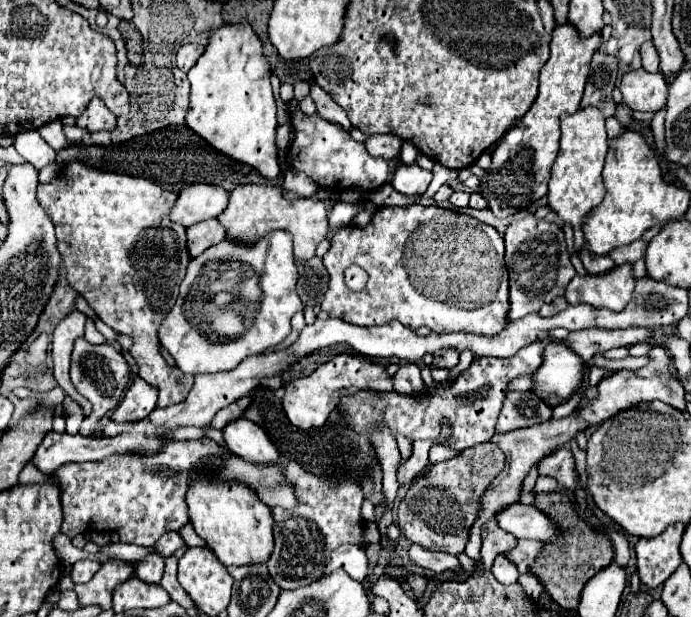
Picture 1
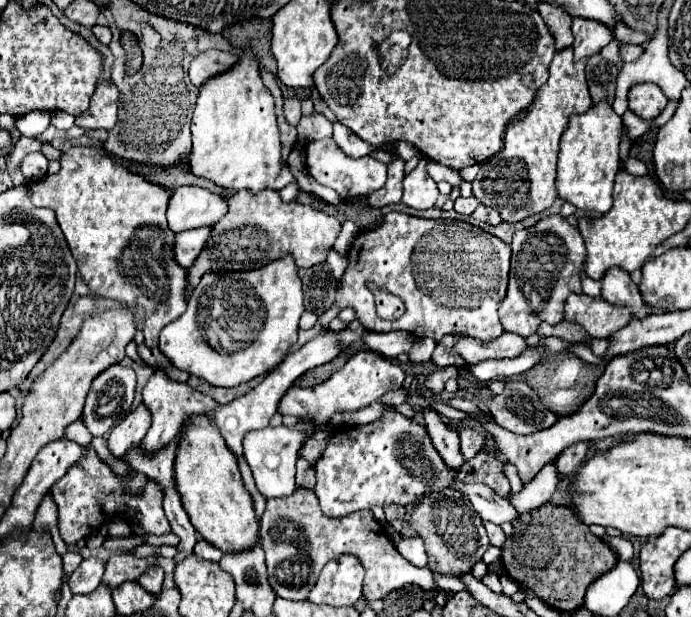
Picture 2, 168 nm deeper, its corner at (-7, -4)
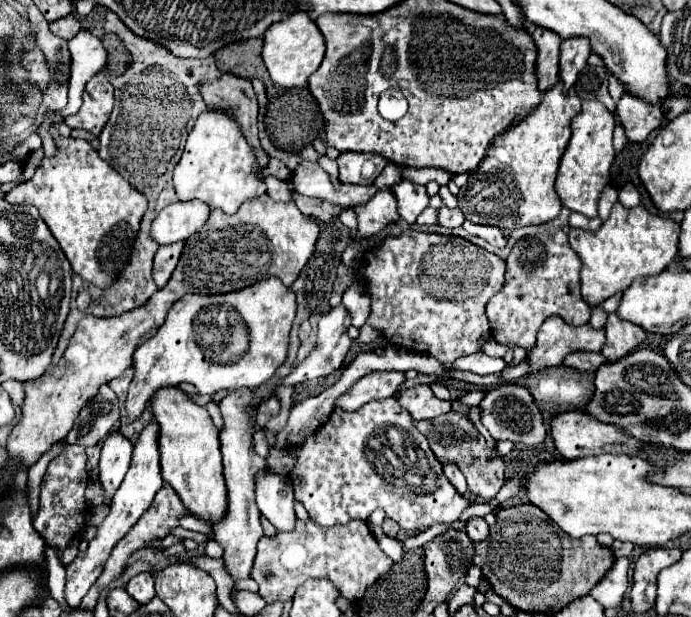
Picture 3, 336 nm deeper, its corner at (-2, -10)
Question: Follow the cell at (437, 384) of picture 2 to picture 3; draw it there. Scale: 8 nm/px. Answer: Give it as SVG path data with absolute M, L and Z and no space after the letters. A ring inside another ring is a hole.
M417 385L413 389L401 391L397 401L405 411L409 411L413 421L433 419L437 415L443 415L443 413L451 411L451 403L441 401L435 395L431 395L431 389L427 385Z

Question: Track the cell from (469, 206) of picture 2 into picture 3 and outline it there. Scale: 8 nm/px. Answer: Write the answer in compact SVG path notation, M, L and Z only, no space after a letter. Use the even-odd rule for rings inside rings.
M441 207L437 211L437 223L443 225L443 227L461 227L463 225L463 213L459 209L447 209L447 207Z

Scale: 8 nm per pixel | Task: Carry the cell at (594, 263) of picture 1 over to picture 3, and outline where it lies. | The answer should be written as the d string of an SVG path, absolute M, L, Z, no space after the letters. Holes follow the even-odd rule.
M615 313L609 315L605 331L607 331L607 339L601 353L611 363L621 361L629 353L647 345L647 333L641 327L635 327L633 323L623 323L621 319L615 319Z

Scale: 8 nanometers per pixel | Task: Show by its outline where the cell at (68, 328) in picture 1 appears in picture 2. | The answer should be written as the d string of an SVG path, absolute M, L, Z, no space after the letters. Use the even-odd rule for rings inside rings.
M80 417L78 421L74 421L74 423L66 429L64 435L66 435L68 439L72 439L72 441L78 441L80 445L90 445L90 441L92 441L92 435L90 435L90 431L86 429L82 417Z

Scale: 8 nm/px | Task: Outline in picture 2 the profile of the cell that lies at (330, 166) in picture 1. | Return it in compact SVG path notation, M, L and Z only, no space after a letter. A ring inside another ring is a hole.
M332 139L310 141L306 145L304 157L306 157L308 173L320 185L326 185L326 187L334 189L344 199L348 199L348 197L368 197L372 191L380 189L386 183L386 165L384 163L380 163L374 157L368 157L368 155L360 157L360 159L346 157L346 153L336 143L332 143Z

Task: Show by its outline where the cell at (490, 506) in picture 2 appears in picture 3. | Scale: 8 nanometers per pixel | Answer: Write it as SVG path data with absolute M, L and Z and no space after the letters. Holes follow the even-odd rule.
M381 399L367 403L353 413L335 407L327 423L323 423L315 435L307 437L301 445L289 447L289 455L295 459L289 479L295 491L295 499L303 503L313 523L323 527L345 525L353 519L367 519L375 509L383 509L389 519L393 519L405 531L423 531L437 523L453 523L471 505L463 495L459 495L447 477L443 475L441 463L429 449L427 439L419 435L411 415L399 407L397 399Z

